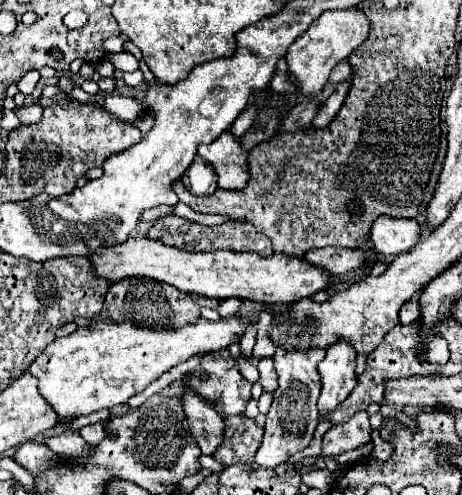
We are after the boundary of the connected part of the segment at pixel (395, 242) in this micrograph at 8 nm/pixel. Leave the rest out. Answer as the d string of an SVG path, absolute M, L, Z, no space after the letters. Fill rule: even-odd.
M378 216L372 224L370 238L378 254L398 256L410 250L420 236L420 224L414 218L390 218Z

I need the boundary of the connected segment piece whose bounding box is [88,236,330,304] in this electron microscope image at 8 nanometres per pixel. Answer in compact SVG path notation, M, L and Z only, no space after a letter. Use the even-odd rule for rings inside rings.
M128 238L118 246L102 246L90 254L90 268L110 284L122 278L144 276L166 282L180 292L204 294L208 298L250 298L268 304L298 302L330 284L328 274L304 258L272 254L262 258L254 252L184 252L148 238Z

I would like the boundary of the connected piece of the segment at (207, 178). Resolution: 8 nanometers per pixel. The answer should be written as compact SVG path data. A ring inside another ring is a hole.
M200 156L194 158L194 162L186 168L186 174L182 176L182 182L194 196L208 196L216 190L216 174L214 168L202 160Z

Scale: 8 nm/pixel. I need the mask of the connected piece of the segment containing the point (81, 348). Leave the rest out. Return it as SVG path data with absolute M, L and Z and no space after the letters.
M238 316L222 318L218 322L200 318L196 324L186 324L184 328L176 330L144 330L130 322L116 324L110 320L102 320L94 322L88 328L78 328L74 334L66 338L56 338L54 342L50 342L50 346L46 346L46 350L30 364L28 372L38 378L38 390L44 396L44 400L52 406L52 410L58 414L58 418L74 420L82 414L90 414L102 408L112 408L128 402L128 398L142 392L152 380L156 380L160 374L164 374L178 362L184 362L198 352L216 352L228 348L228 344L234 342L238 334L244 334L244 330L246 324L240 322Z

